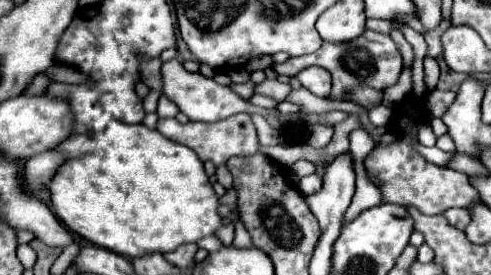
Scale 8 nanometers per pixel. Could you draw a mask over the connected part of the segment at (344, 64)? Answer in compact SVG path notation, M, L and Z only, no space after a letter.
M366 30L362 36L356 40L350 40L348 44L332 44L332 42L322 42L322 46L308 56L300 58L288 58L284 64L274 64L272 70L278 75L296 76L302 68L308 66L322 66L328 72L332 72L332 100L342 100L342 94L358 84L368 84L376 90L384 90L388 86L394 86L398 82L400 70L402 70L402 56L396 48L396 44L390 40L386 34L378 34L372 30Z

